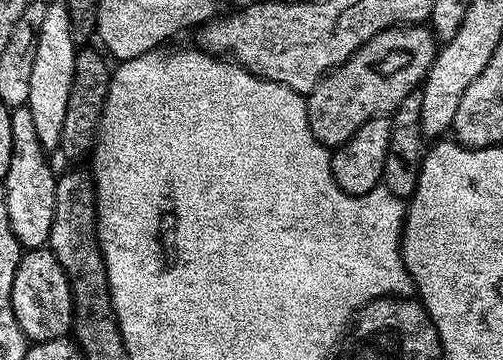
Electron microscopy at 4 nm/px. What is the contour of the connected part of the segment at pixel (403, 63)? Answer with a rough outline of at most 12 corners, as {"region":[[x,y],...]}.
{"region":[[431,28],[374,35],[307,94],[335,151],[423,86]]}

